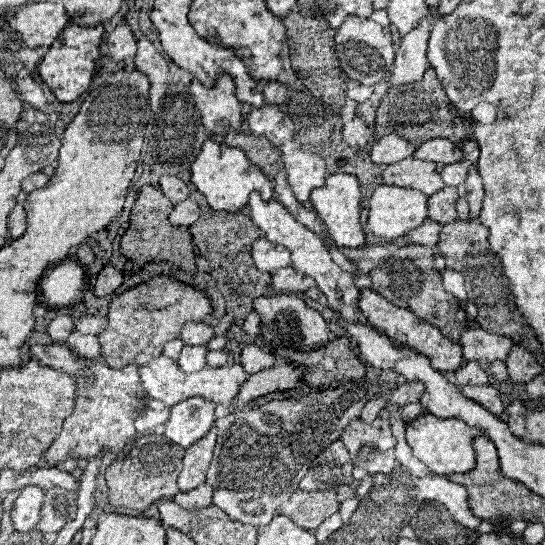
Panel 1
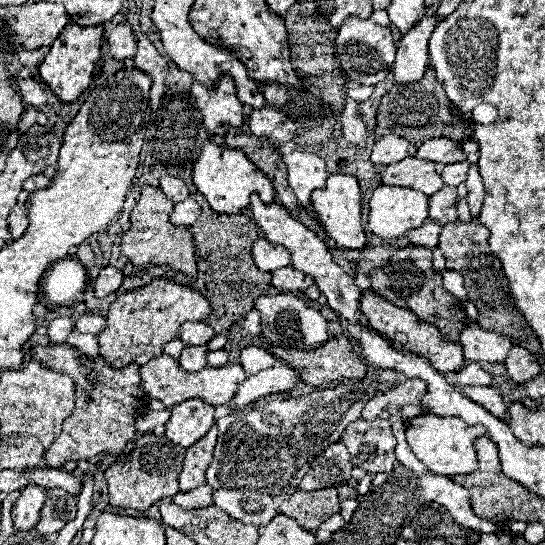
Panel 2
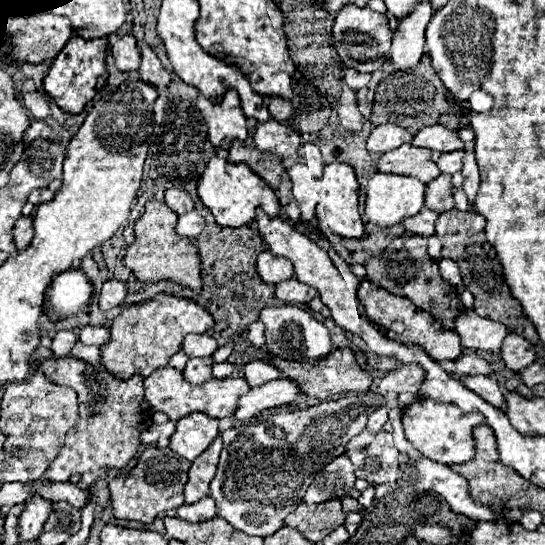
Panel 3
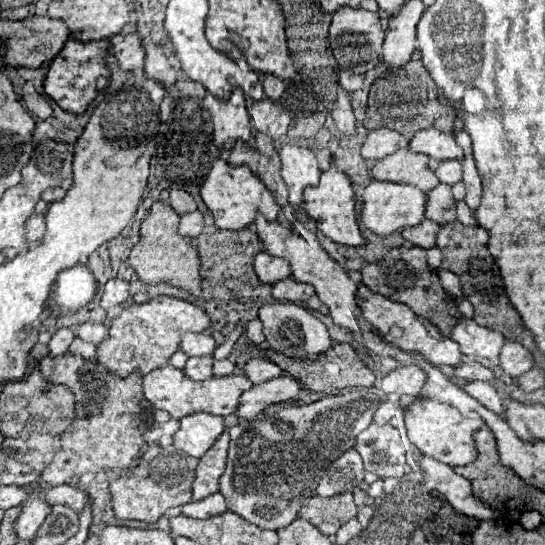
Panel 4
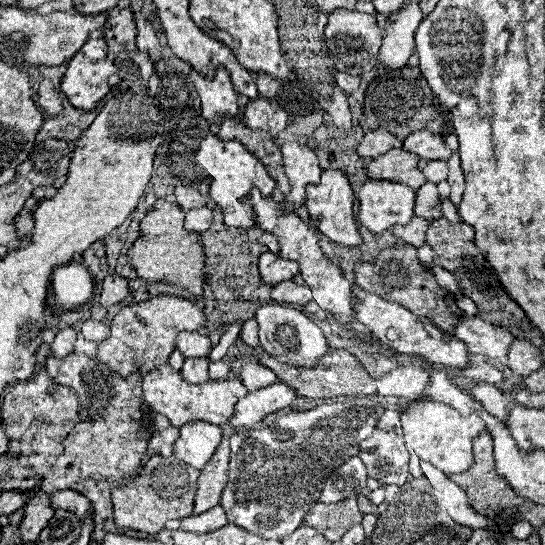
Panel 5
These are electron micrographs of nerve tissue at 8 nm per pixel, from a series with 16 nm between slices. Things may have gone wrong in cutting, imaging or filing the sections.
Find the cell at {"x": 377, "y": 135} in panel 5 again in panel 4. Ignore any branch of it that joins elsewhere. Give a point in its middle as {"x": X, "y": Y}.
{"x": 380, "y": 143}

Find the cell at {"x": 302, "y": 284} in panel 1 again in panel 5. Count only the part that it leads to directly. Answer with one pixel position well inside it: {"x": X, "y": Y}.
{"x": 289, "y": 292}

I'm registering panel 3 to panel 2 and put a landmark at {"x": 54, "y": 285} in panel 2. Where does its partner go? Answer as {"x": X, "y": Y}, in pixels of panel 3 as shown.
{"x": 58, "y": 297}

